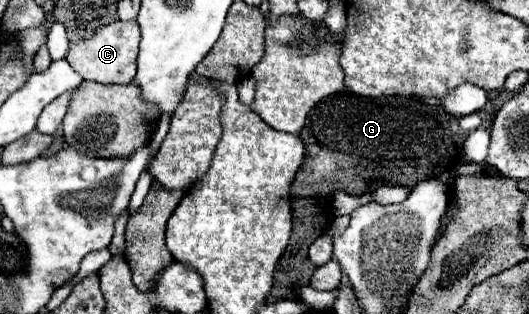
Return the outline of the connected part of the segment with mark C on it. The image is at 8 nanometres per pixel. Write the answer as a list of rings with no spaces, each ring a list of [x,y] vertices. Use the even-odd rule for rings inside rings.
[[[110,22],[108,26],[96,30],[90,40],[70,44],[70,52],[66,60],[70,66],[84,78],[100,84],[130,84],[136,74],[136,56],[138,56],[140,28],[136,22]]]

